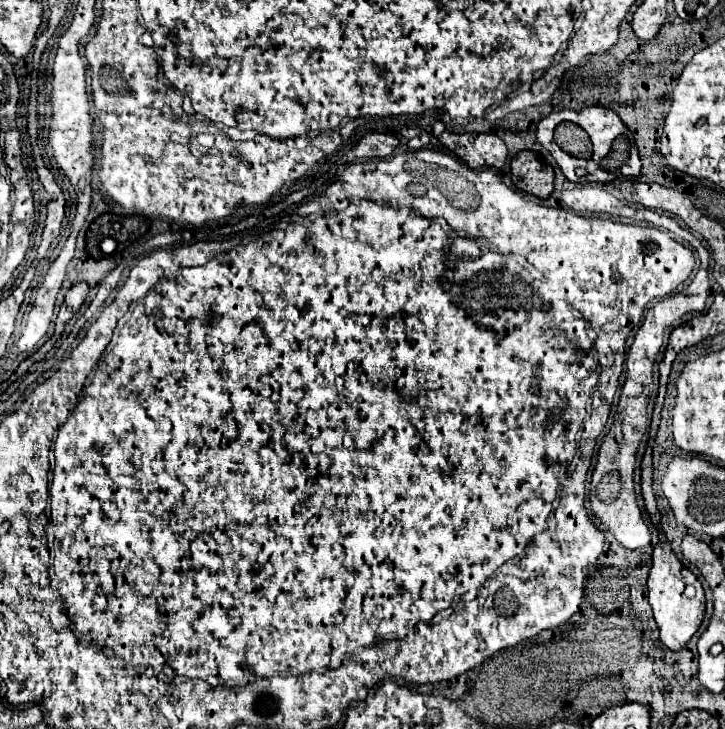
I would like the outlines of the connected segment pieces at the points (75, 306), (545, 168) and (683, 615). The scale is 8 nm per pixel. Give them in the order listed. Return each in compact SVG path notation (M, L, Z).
M76 283L76 285L70 287L70 291L66 293L66 299L60 307L60 313L58 313L58 321L55 325L56 335L60 335L64 331L64 325L80 311L86 295L88 295L88 285L86 283Z
M534 151L518 153L512 163L512 183L538 199L548 199L554 191L554 169Z
M661 533L659 542L654 547L652 555L652 571L648 575L648 593L650 593L650 605L654 609L654 619L660 629L660 641L672 649L680 651L692 635L698 631L704 619L706 611L706 597L702 583L696 579L696 575L680 563L680 559L674 555L669 542Z

